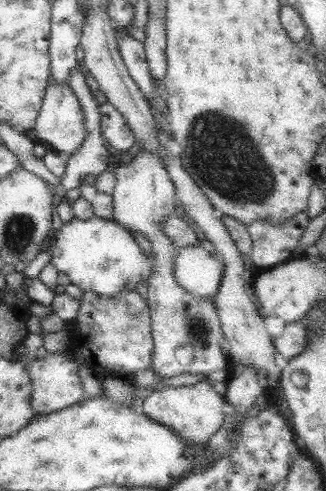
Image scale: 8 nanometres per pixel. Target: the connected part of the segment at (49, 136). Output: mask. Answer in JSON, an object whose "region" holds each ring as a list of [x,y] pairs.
{"region":[[[51,79],[34,130],[40,141],[45,142],[47,146],[52,146],[55,152],[64,157],[73,155],[86,142],[88,137],[86,116],[77,93],[69,83],[59,84]]]}

